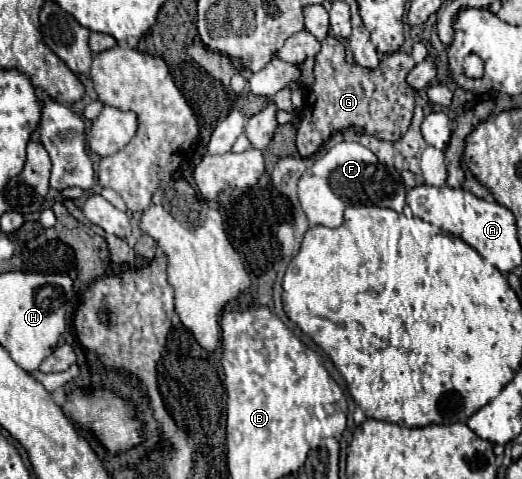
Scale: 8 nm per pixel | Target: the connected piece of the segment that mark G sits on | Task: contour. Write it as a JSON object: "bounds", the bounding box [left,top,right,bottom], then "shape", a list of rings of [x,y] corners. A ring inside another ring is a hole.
{"bounds":[296,35,424,157],"shape":[[[327,35],[315,57],[314,85],[306,96],[304,119],[296,137],[296,147],[302,157],[312,157],[330,137],[332,129],[342,131],[346,127],[358,127],[382,141],[398,141],[410,127],[414,113],[414,89],[406,83],[406,75],[420,57],[424,57],[422,51],[418,55],[396,51],[386,55],[378,69],[358,69],[356,63],[346,63],[345,47],[342,45],[335,37]],[[378,105],[384,105],[384,109],[378,109]]]}

